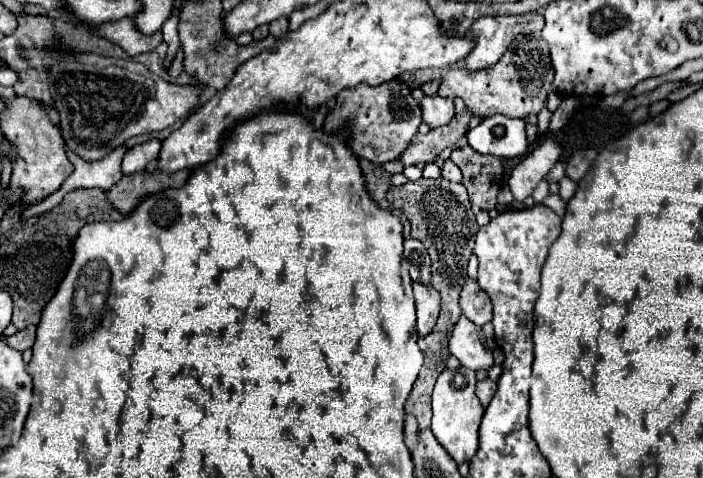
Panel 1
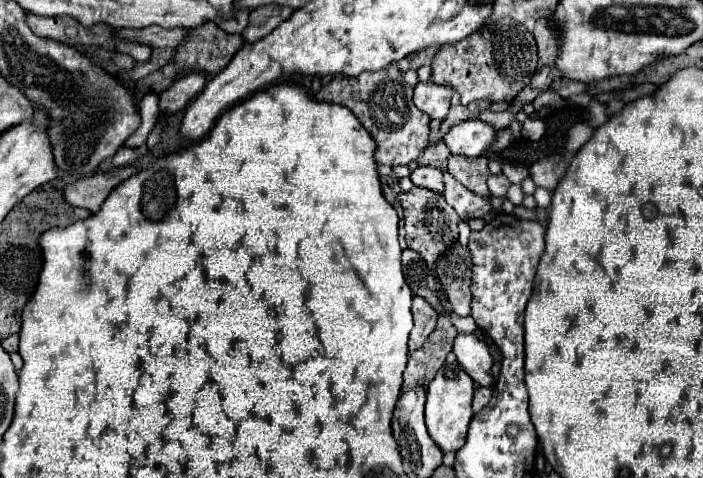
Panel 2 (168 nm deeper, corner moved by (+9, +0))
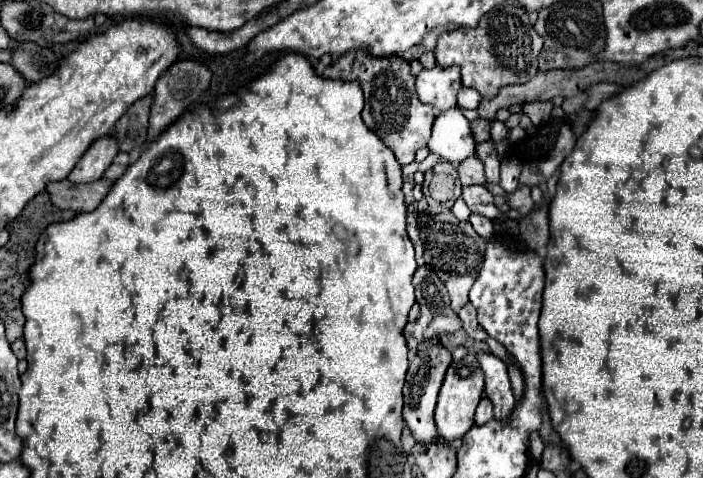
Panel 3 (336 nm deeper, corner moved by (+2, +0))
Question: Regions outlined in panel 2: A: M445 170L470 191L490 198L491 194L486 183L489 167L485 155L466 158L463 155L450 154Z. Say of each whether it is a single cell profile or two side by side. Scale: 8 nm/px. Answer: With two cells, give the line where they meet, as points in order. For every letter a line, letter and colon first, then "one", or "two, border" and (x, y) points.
A: one

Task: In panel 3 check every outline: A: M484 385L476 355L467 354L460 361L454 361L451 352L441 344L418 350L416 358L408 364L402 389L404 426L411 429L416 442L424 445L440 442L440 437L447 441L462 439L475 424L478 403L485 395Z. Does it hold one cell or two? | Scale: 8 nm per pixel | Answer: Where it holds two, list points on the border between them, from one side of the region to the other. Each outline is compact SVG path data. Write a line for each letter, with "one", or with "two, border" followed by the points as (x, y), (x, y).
A: two, border (452, 360), (446, 369), (437, 393), (433, 412), (435, 427), (440, 436)

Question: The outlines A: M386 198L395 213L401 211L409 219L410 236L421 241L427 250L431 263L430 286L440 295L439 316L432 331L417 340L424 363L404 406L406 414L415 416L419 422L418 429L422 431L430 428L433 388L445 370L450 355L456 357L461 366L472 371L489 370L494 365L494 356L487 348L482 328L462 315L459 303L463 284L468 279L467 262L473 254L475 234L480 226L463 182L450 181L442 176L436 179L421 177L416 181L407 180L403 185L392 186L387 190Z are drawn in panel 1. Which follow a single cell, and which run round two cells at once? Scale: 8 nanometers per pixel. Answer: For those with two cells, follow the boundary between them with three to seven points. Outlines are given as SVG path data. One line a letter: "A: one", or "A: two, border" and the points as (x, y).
A: two, border (461, 313), (454, 322), (446, 345), (447, 351), (450, 354)

